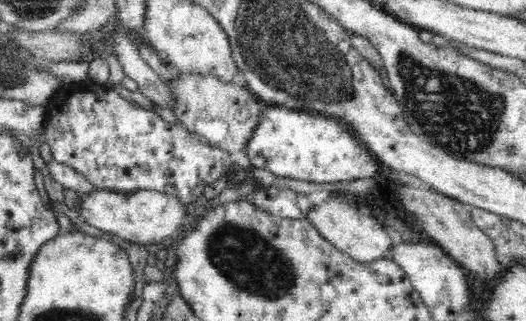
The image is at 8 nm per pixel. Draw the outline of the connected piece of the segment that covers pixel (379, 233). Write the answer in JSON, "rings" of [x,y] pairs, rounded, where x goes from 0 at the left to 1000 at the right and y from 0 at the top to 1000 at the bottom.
{"rings":[[[631,607],[612,636],[601,636],[589,657],[586,685],[608,717],[612,735],[679,816],[705,822],[709,813],[741,804],[749,757],[730,720],[730,701],[694,654],[677,645],[641,607]]]}

